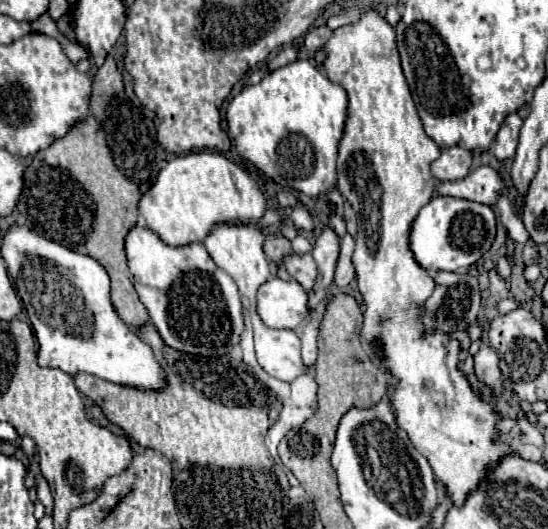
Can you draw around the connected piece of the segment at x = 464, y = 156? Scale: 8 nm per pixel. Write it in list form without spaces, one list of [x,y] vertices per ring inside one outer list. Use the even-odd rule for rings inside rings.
[[[459,146],[447,148],[441,152],[441,156],[431,164],[431,174],[443,182],[443,180],[463,180],[467,172],[471,172],[471,152],[463,150]]]

